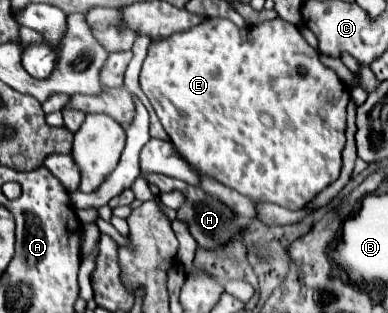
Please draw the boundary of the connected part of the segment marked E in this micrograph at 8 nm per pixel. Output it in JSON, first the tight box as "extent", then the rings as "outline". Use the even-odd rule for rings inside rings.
{"extent":[139,18,349,210],"outline":[[[209,18],[203,24],[199,24],[197,28],[191,28],[187,32],[179,32],[179,34],[173,34],[169,38],[163,38],[163,40],[151,40],[149,50],[147,50],[147,58],[145,58],[141,74],[139,74],[139,82],[141,82],[141,90],[149,98],[155,114],[159,116],[165,132],[169,134],[171,142],[181,152],[181,156],[189,164],[197,166],[199,172],[203,172],[203,174],[219,180],[221,184],[253,198],[255,202],[273,202],[273,204],[279,204],[279,206],[289,208],[289,210],[299,210],[299,208],[307,206],[323,188],[327,188],[331,182],[335,182],[339,178],[341,152],[343,152],[343,146],[345,146],[349,90],[331,68],[327,68],[319,62],[319,54],[303,40],[297,26],[293,26],[293,24],[289,24],[281,18],[263,22],[255,28],[253,26],[237,28],[229,20]],[[299,66],[307,68],[305,76],[299,76],[299,72],[297,72]]]}

